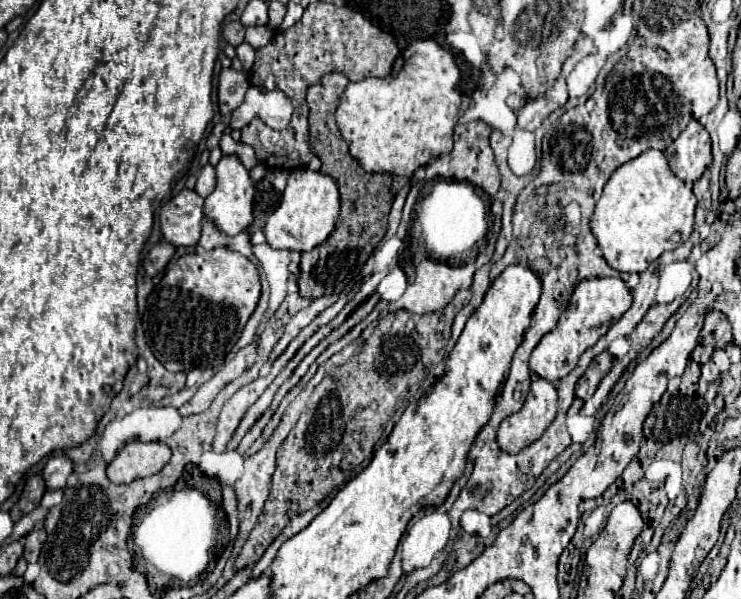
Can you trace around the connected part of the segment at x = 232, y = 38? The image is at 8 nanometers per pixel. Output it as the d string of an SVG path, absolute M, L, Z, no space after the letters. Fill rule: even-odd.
M231 21L223 27L223 37L233 45L241 45L243 43L243 37L245 37L245 27L239 23L239 21Z

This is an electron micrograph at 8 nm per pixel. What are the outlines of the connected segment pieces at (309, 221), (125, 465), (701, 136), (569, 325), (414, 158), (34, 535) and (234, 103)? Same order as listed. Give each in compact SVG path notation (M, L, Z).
M307 167L293 169L287 187L283 191L279 209L267 217L265 237L267 243L275 249L311 251L331 235L337 217L339 217L339 191L335 179L319 171L309 171Z
M131 441L107 465L107 477L113 483L129 483L137 477L159 473L171 459L171 449L165 443Z
M691 119L665 153L673 173L687 185L693 185L711 165L711 137L699 121Z
M589 277L589 279L581 281L573 291L567 309L561 313L557 327L553 331L545 333L541 337L541 341L537 343L537 347L533 349L531 359L529 359L531 371L551 383L569 375L575 369L581 353L585 349L593 347L597 343L597 339L603 337L607 333L607 329L623 317L623 313L631 307L631 301L633 301L631 291L627 289L623 279Z
M433 39L409 45L387 77L349 81L335 111L337 127L349 145L349 153L367 173L405 177L411 177L415 169L431 159L447 155L453 149L453 127L459 119L462 100L458 83L459 69L453 55Z
M33 529L31 533L25 535L25 539L23 539L23 545L25 545L25 553L23 553L23 557L25 557L27 563L39 557L43 539L45 539L45 531L43 531L43 529Z
M221 69L219 73L219 111L221 113L235 111L245 99L249 85L251 81L245 71Z

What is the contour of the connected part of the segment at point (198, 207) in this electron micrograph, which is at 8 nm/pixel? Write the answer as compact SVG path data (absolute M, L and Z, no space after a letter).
M183 189L161 207L159 221L165 241L175 247L193 247L201 235L203 199L195 191Z

